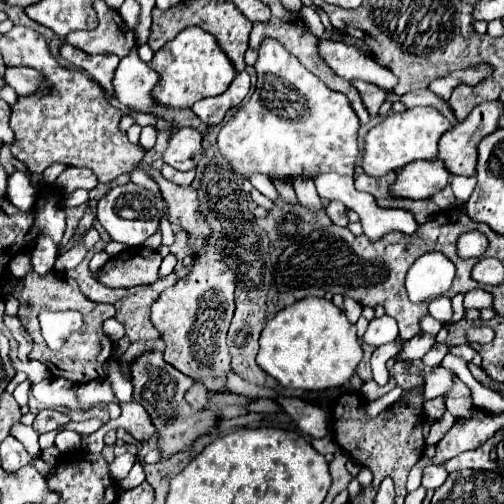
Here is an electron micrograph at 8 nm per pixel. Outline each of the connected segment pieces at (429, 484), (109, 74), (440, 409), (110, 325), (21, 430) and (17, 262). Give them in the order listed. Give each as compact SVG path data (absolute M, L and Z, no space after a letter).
M429 465L423 469L423 481L421 485L425 489L437 489L439 485L443 485L443 481L447 479L447 471L439 465Z
M61 45L61 61L73 63L73 67L87 71L103 89L107 99L113 97L113 73L119 65L119 57L115 55L87 55L81 49L75 49L71 45Z
M437 397L437 399L433 399L433 401L425 401L423 411L425 411L425 417L427 417L427 419L439 419L447 409L445 409L443 399Z
M109 319L107 321L107 329L105 329L105 333L117 343L123 335L125 335L125 329L123 329L123 325L119 323L119 321L115 321L115 319Z
M15 423L15 427L11 427L11 435L13 435L15 439L19 439L31 455L37 455L37 451L39 451L37 437L39 437L39 435L35 433L33 427L27 427L27 425L23 425L23 423Z
M19 253L11 259L8 270L17 279L22 279L27 273L33 271L30 255Z

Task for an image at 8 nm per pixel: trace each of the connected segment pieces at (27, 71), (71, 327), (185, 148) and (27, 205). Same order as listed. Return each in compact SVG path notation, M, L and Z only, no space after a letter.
M5 67L3 79L17 91L17 95L31 95L39 89L39 75L31 67Z
M43 311L39 313L42 335L49 348L60 349L71 333L75 333L83 325L83 317L77 311Z
M189 127L175 131L169 141L169 147L163 153L163 161L179 171L195 169L203 155L201 139L203 139L203 135Z
M17 171L15 175L11 175L9 179L9 193L7 199L11 205L15 205L19 211L27 213L33 209L35 199L37 199L37 191L33 189L31 181L29 181L29 173L27 171Z

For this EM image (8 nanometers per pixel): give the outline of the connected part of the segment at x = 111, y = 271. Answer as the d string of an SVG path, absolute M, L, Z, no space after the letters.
M131 247L111 257L95 275L105 287L137 287L157 281L161 255L149 247Z

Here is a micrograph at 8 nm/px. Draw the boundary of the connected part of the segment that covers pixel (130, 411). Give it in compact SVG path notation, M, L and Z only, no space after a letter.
M137 401L123 403L119 407L121 407L119 427L123 427L127 433L131 433L137 441L145 441L145 439L151 439L155 435L149 413Z

